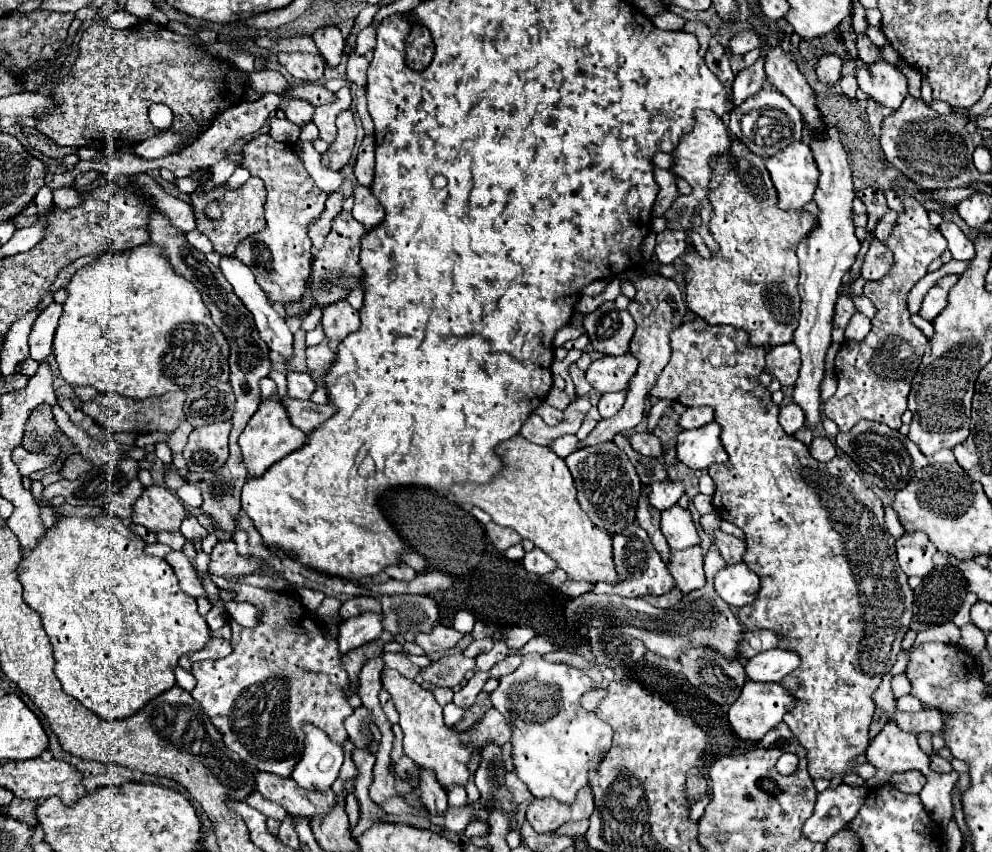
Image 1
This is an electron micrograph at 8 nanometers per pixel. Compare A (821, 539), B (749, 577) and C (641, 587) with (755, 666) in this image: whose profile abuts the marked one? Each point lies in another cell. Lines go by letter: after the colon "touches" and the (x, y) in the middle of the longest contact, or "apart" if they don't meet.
A: touches (795, 654)
B: apart
C: apart

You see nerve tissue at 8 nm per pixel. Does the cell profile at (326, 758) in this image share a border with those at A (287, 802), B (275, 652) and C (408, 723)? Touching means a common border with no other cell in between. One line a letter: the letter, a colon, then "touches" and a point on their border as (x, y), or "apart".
A: touches (308, 788)
B: touches (303, 737)
C: apart

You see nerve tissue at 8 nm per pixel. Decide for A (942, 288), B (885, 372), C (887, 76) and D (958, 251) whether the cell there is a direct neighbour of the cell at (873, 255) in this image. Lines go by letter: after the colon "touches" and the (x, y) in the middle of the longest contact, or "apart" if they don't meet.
A: apart
B: touches (889, 263)
C: apart
D: apart

